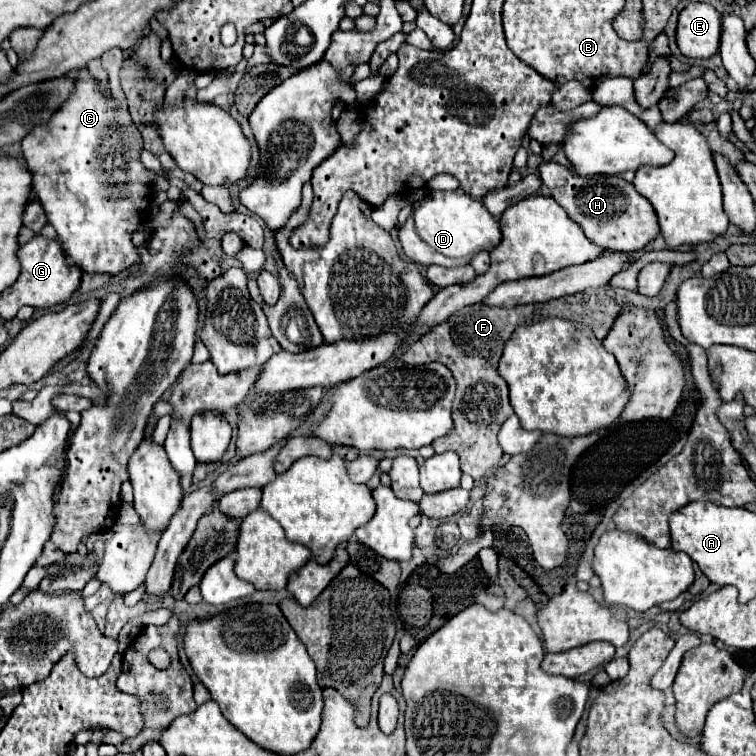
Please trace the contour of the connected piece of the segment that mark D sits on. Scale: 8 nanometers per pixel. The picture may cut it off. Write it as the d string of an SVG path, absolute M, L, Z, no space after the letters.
M461 189L431 191L399 229L399 241L405 255L415 263L463 267L469 265L477 253L491 251L501 241L501 229L483 201L469 197Z

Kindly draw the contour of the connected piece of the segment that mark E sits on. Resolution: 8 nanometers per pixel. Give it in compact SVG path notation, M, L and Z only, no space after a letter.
M689 3L679 15L677 45L685 57L715 55L721 45L721 13L709 3Z

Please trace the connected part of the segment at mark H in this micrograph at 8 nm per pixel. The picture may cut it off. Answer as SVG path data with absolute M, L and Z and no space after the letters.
M543 161L537 169L545 187L551 189L553 199L563 209L567 209L569 217L573 217L575 223L583 227L585 235L593 243L605 249L631 253L631 251L643 249L647 243L651 243L659 235L655 209L623 177L611 177L611 175L583 177L555 161Z

